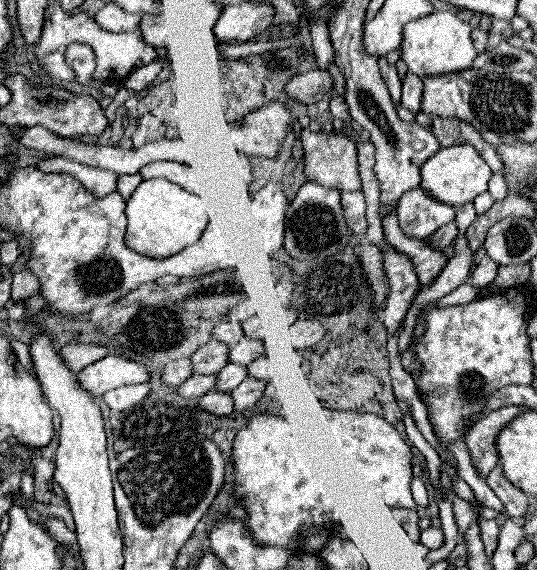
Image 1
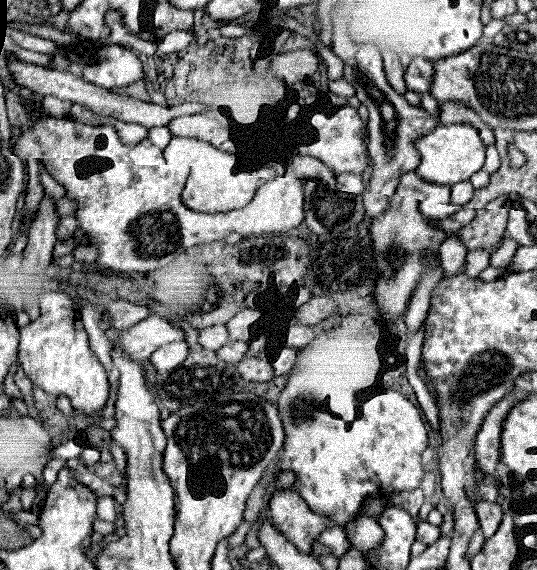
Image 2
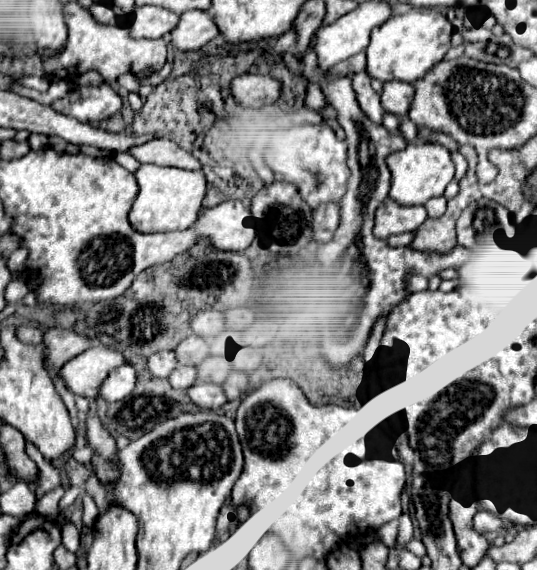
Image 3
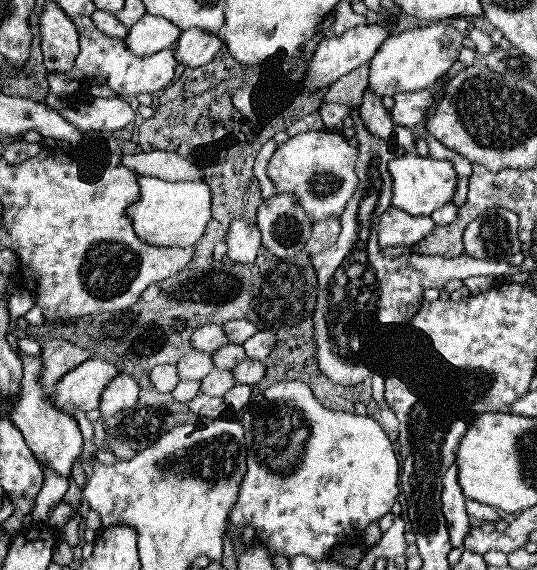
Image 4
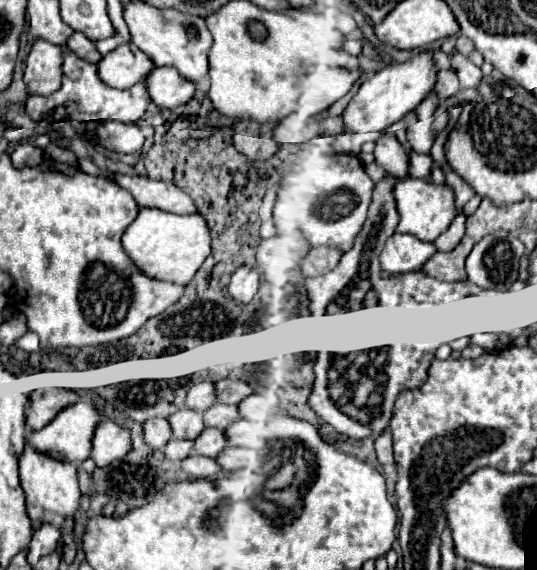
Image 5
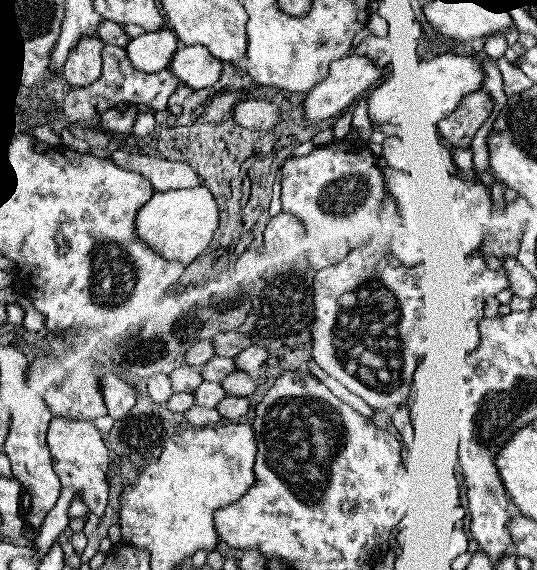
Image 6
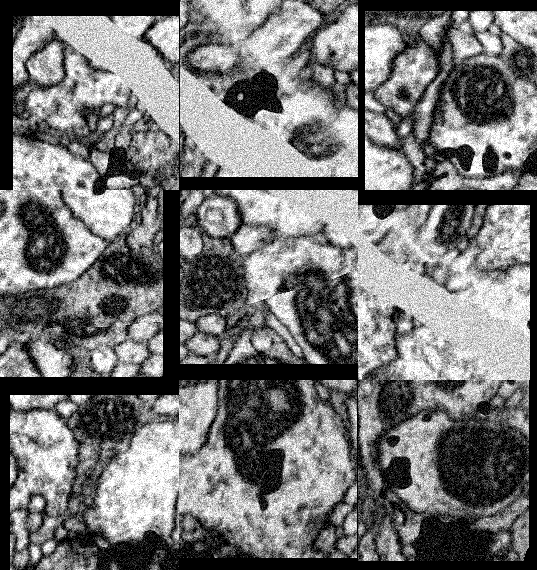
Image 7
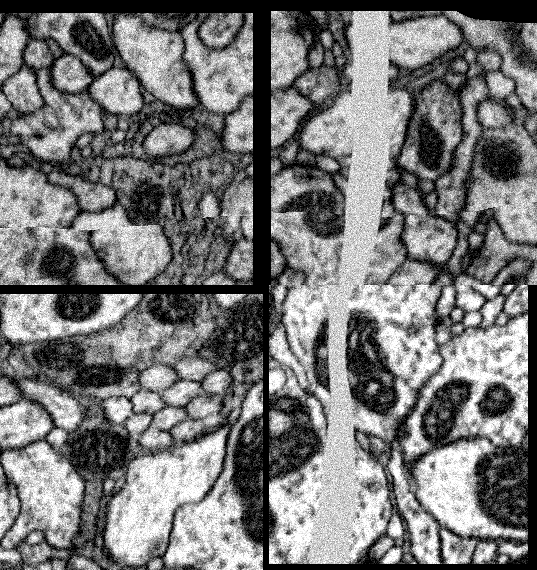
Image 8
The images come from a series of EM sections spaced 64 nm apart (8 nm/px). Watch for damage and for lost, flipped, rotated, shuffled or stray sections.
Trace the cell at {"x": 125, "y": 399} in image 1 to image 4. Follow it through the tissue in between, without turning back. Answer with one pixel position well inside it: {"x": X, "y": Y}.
{"x": 123, "y": 393}

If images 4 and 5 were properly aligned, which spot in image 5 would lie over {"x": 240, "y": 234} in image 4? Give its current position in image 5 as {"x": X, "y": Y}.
{"x": 243, "y": 270}

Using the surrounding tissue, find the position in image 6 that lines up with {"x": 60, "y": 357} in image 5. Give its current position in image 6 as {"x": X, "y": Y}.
{"x": 69, "y": 336}

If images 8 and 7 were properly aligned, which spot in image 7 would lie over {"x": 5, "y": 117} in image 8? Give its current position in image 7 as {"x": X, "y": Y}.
{"x": 26, "y": 94}

